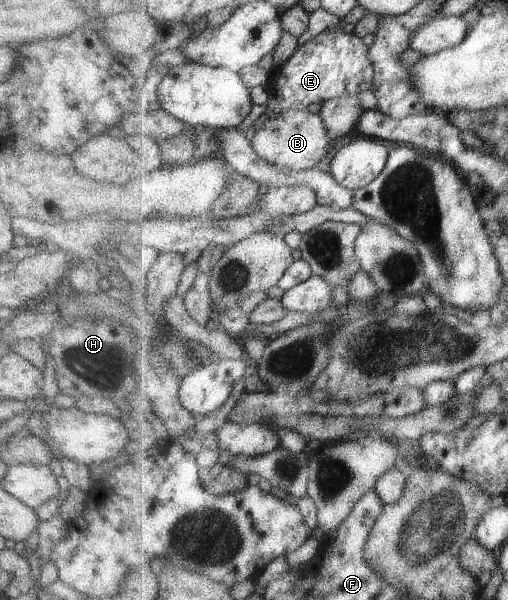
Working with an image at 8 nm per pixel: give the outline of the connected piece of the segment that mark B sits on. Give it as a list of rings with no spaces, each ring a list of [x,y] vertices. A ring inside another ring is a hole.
[[[292,109],[270,116],[261,130],[257,130],[253,135],[251,146],[254,151],[257,151],[259,157],[268,163],[302,171],[312,169],[318,161],[322,161],[322,157],[328,151],[330,139],[319,113],[308,113],[306,109]]]

